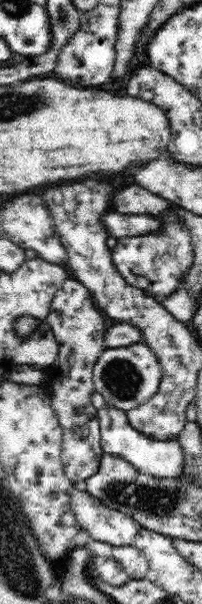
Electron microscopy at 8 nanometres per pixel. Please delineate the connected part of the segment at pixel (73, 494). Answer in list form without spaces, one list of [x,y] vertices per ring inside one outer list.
[[[81,485],[70,492],[70,507],[78,524],[90,536],[113,547],[131,546],[139,526],[131,516],[119,512],[87,493]]]

